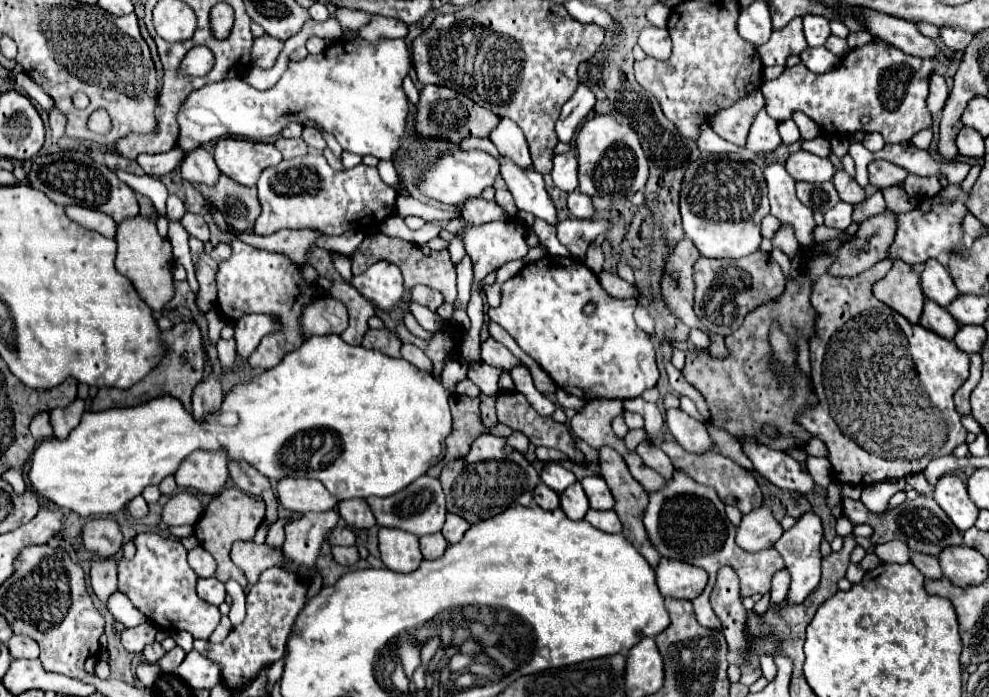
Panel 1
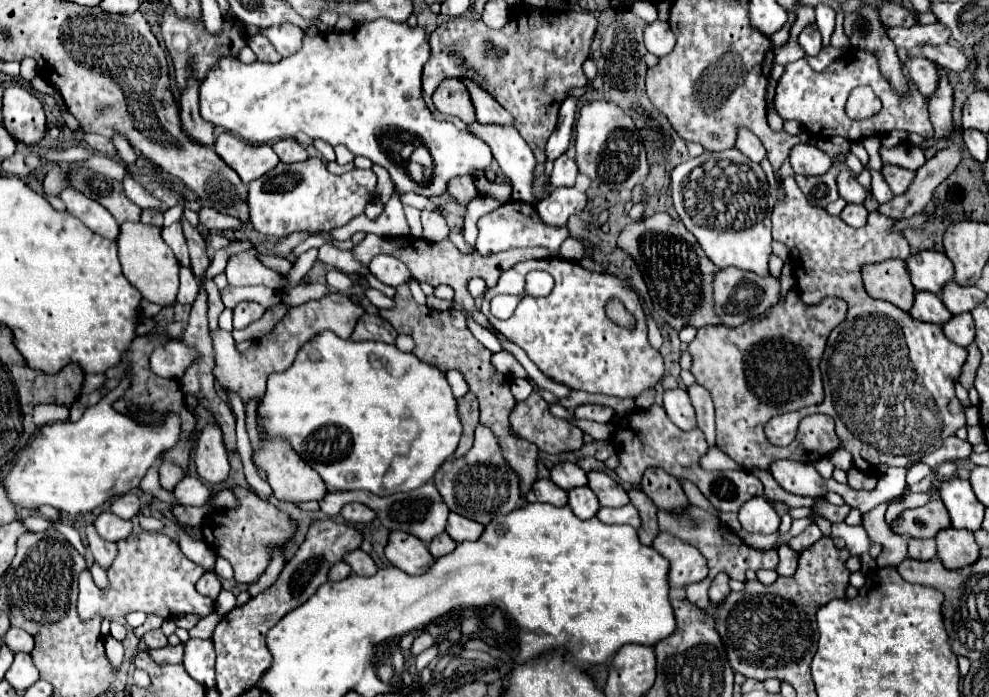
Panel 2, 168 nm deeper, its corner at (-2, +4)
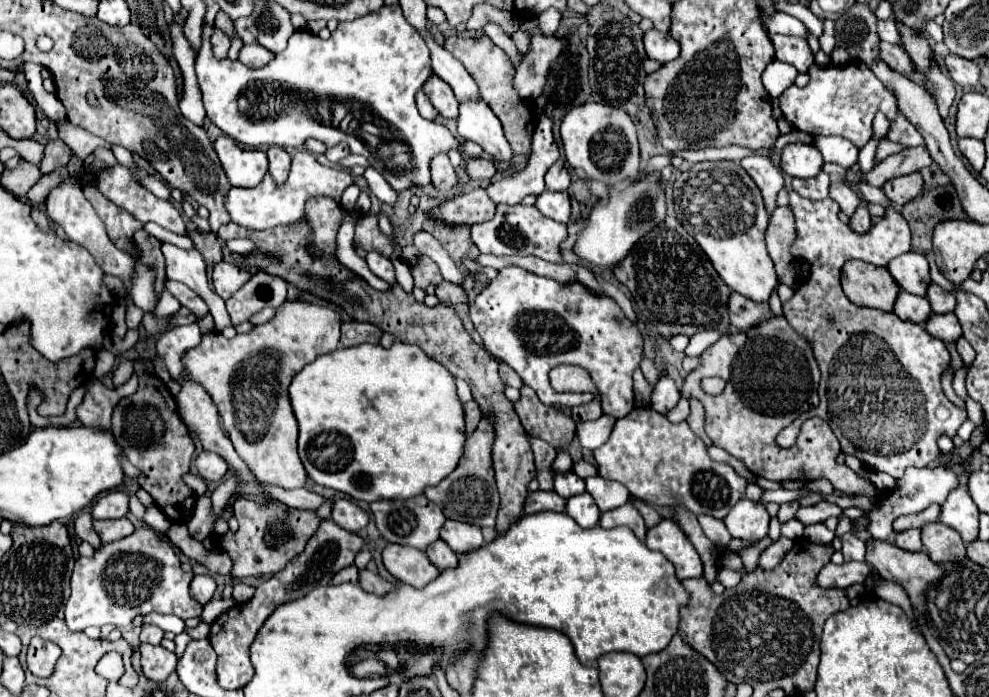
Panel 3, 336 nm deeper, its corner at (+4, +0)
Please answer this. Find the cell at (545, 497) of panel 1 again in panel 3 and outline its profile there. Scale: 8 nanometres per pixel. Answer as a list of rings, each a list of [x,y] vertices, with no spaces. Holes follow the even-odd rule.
[[[533,491],[525,499],[525,513],[539,513],[539,511],[565,511],[565,499],[559,497],[555,491]]]

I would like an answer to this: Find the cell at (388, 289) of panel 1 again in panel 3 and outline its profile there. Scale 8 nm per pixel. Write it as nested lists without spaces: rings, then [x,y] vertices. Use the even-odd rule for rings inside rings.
[[[371,251],[371,253],[367,253],[365,261],[367,261],[369,269],[371,269],[377,277],[381,277],[383,281],[387,281],[389,285],[395,285],[395,283],[397,283],[397,281],[395,281],[395,267],[393,267],[393,263],[391,263],[389,257],[383,257],[383,255]]]

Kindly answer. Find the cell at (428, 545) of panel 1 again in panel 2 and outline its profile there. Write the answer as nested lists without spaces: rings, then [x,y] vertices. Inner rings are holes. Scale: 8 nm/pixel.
[[[447,533],[437,535],[437,537],[429,543],[429,551],[431,551],[431,555],[433,555],[435,559],[437,559],[437,557],[443,557],[443,555],[449,555],[455,547],[457,547],[457,543],[455,543]]]

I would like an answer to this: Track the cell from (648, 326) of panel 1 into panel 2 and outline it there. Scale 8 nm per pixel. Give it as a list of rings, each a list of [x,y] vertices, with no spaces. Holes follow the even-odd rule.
[[[647,317],[647,325],[649,325],[649,343],[651,343],[655,349],[659,349],[661,343],[663,343],[663,339],[661,339],[661,333],[659,333],[653,317]]]

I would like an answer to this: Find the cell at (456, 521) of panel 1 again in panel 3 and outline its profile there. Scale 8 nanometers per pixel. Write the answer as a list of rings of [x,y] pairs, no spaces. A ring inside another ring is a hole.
[[[447,519],[441,529],[441,539],[455,551],[467,553],[471,549],[479,549],[483,545],[483,535],[477,525],[467,525],[461,521]]]

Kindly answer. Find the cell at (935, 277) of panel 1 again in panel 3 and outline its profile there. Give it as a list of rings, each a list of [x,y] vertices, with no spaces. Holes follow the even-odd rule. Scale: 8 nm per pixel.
[[[909,251],[901,257],[895,257],[887,265],[887,269],[893,275],[893,279],[901,285],[901,289],[905,289],[907,293],[921,295],[921,297],[927,295],[927,285],[931,283],[931,275],[929,275],[929,263],[925,255]]]

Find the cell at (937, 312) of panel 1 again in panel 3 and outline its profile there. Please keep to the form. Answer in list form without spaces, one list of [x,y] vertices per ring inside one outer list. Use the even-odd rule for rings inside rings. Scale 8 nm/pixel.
[[[901,291],[899,297],[897,297],[897,303],[895,303],[895,313],[903,321],[911,321],[911,323],[923,325],[931,317],[933,309],[931,309],[927,297],[915,297],[911,293],[903,293]]]

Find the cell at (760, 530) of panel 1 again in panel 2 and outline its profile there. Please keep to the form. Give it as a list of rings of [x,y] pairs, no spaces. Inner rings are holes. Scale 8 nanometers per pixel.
[[[753,497],[739,509],[739,523],[749,533],[775,533],[779,529],[779,515],[765,497]]]

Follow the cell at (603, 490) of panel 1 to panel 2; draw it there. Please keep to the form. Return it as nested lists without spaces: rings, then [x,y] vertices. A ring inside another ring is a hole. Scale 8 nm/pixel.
[[[589,471],[587,477],[589,477],[589,487],[593,489],[593,493],[597,493],[597,499],[601,501],[603,507],[623,507],[629,503],[627,491],[607,473]]]

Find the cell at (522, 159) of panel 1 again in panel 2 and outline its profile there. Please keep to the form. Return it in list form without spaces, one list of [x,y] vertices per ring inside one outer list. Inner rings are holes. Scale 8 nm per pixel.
[[[463,79],[463,83],[465,83],[471,103],[475,107],[477,121],[495,123],[495,125],[513,125],[513,117],[509,117],[509,113],[505,113],[505,109],[501,109],[501,105],[485,89],[481,89],[471,79]]]

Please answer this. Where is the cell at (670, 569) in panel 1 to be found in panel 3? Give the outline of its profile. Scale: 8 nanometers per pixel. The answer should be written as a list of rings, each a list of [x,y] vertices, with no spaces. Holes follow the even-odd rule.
[[[663,519],[659,525],[649,529],[645,543],[649,549],[661,551],[675,565],[675,575],[679,581],[703,575],[703,565],[697,551],[671,519]]]

